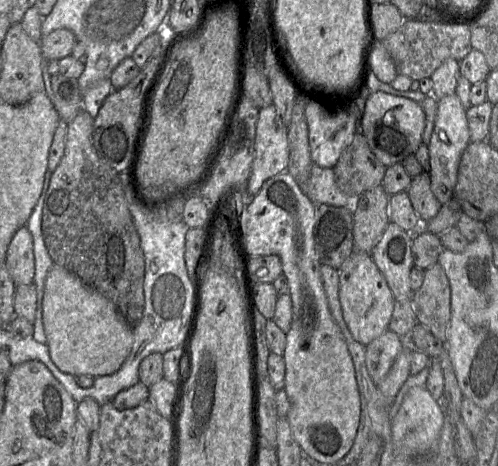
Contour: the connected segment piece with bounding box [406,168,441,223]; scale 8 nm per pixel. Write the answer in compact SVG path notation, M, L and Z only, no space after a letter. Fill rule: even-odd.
M428 169L410 177L406 192L421 223L426 223L438 213L441 205L436 198Z

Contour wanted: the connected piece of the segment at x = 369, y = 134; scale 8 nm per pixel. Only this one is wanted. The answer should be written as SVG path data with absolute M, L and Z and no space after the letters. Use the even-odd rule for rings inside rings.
M396 90L397 94L384 91L372 91L367 97L365 109L359 120L359 131L366 138L371 150L376 158L386 167L401 161L402 158L411 150L417 149L418 142L425 128L425 113L417 101L402 96L401 91Z

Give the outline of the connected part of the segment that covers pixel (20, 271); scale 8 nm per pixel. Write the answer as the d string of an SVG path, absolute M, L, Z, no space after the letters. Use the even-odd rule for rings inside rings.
M26 225L14 233L6 253L5 263L14 281L15 289L18 285L33 283L35 270L33 239Z

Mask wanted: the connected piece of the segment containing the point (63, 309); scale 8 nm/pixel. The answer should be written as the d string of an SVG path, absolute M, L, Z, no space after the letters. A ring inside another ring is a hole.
M54 262L45 279L42 315L50 358L67 374L91 377L111 375L131 352L133 328L114 303Z

